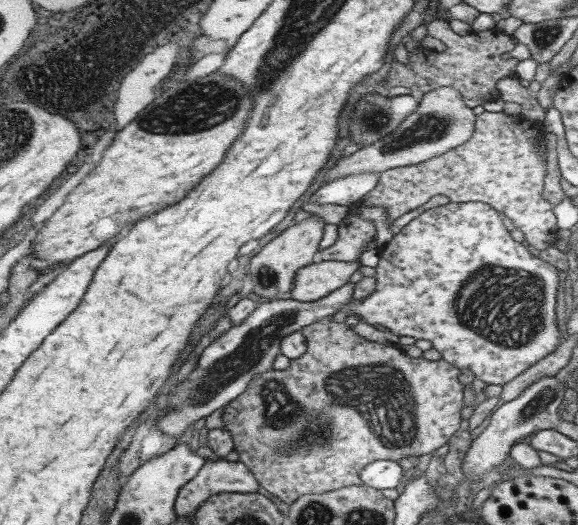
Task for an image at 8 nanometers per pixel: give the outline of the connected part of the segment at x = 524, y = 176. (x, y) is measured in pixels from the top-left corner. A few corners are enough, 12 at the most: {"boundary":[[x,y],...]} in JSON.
{"boundary":[[483,111],[440,155],[378,173],[321,260],[358,262],[393,220],[433,196],[485,203],[539,253],[557,231],[542,198],[546,134]]}

